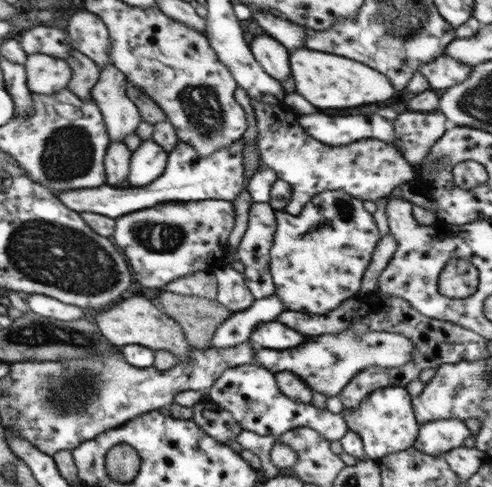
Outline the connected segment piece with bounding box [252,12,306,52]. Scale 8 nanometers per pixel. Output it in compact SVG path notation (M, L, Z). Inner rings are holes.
M252 12L252 17L267 35L279 40L290 52L304 46L306 28L277 17L271 12Z

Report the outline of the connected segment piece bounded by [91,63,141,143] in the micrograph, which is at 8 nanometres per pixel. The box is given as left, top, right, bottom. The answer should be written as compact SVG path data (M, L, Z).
M112 63L103 66L99 79L91 88L91 97L93 102L100 106L104 114L105 125L108 129L109 136L116 142L124 142L124 138L136 130L140 124L140 109L135 101L128 95L128 85L123 72L120 72Z

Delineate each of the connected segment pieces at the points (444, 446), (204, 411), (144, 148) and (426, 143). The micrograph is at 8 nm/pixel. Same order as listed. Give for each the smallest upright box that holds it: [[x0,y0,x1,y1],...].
[[413,421,471,457],[192,400,243,443],[126,139,169,187],[392,110,447,166]]

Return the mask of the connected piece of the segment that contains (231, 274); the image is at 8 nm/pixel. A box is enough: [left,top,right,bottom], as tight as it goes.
[215,266,255,311]

